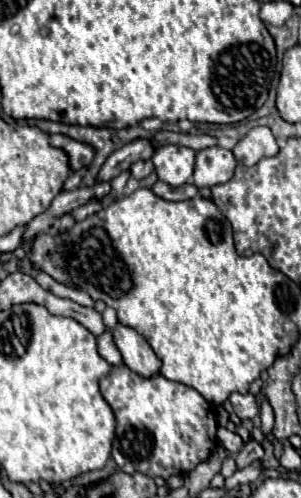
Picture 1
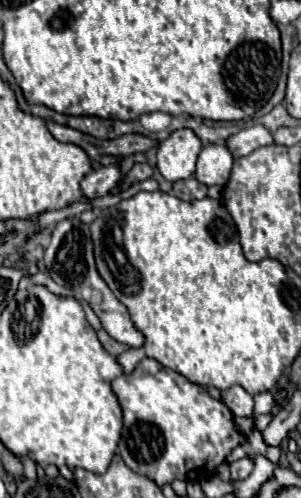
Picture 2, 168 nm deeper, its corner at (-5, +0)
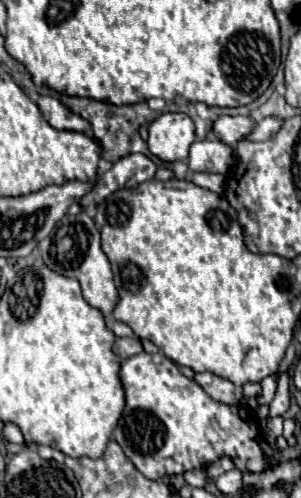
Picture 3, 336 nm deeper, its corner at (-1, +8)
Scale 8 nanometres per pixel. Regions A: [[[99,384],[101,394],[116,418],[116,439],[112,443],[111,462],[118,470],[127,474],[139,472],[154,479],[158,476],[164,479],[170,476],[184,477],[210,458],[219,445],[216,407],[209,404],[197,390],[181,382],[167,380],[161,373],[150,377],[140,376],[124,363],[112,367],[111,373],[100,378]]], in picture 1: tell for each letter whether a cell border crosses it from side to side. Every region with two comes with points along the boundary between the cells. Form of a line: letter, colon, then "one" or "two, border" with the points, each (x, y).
A: one

